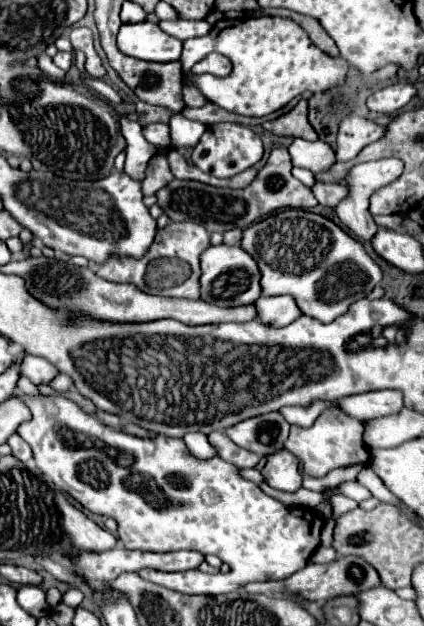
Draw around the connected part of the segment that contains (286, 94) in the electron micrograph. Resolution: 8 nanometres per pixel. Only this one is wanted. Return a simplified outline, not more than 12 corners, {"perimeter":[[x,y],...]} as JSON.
{"perimeter":[[218,20],[184,42],[182,72],[210,52],[232,72],[194,82],[242,116],[345,81],[294,20]]}

